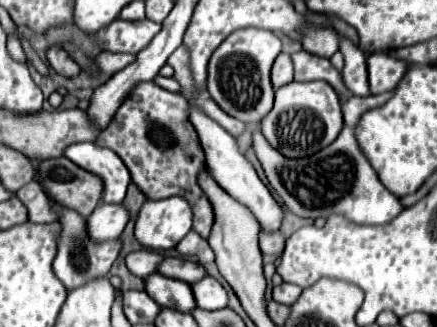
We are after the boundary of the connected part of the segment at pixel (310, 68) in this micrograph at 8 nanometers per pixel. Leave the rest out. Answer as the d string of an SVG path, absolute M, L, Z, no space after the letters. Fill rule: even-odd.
M305 50L293 54L291 58L293 58L293 66L295 66L295 80L299 80L299 82L325 80L325 82L329 82L345 100L351 98L351 92L347 90L341 72L339 72L327 58L309 54L309 52L305 52Z

